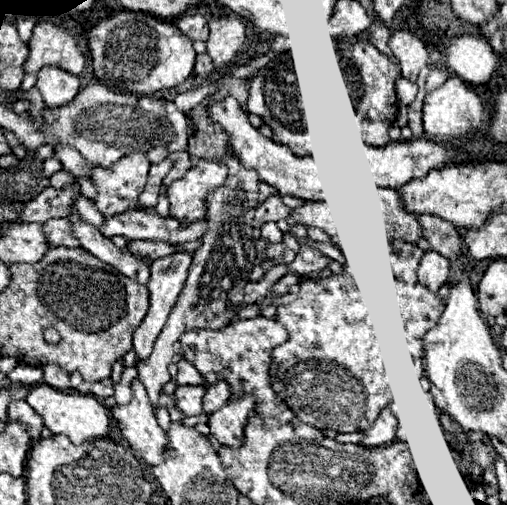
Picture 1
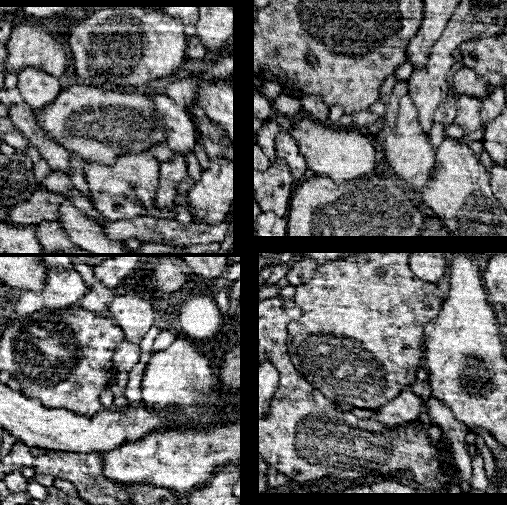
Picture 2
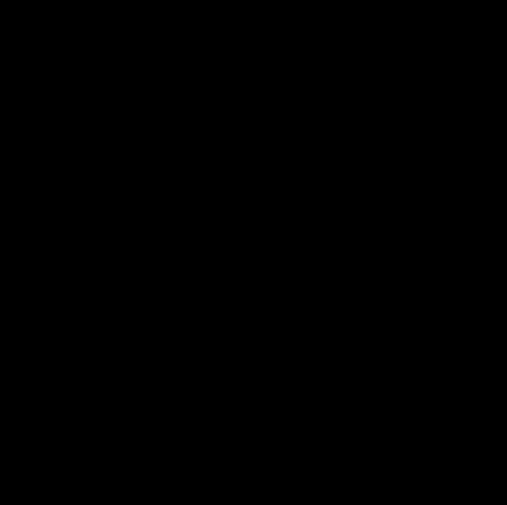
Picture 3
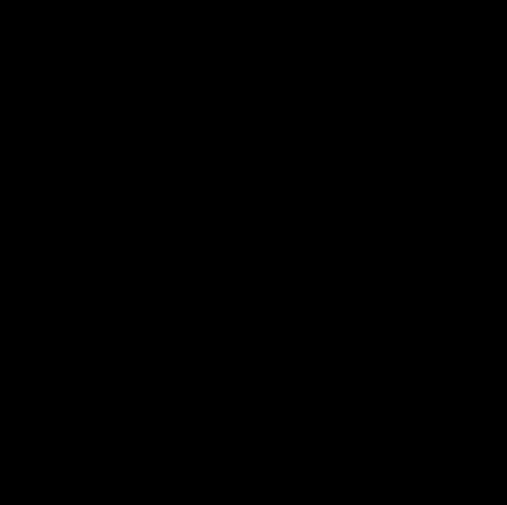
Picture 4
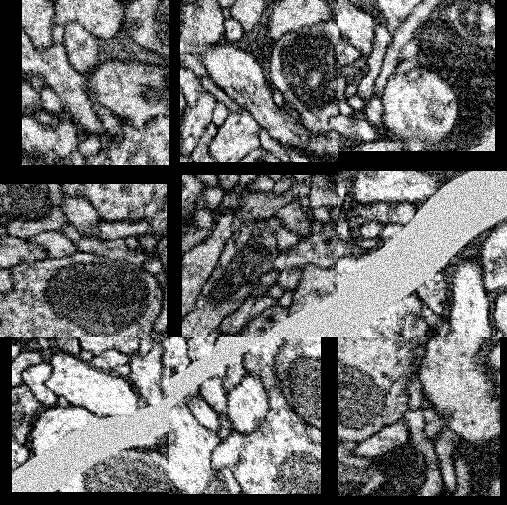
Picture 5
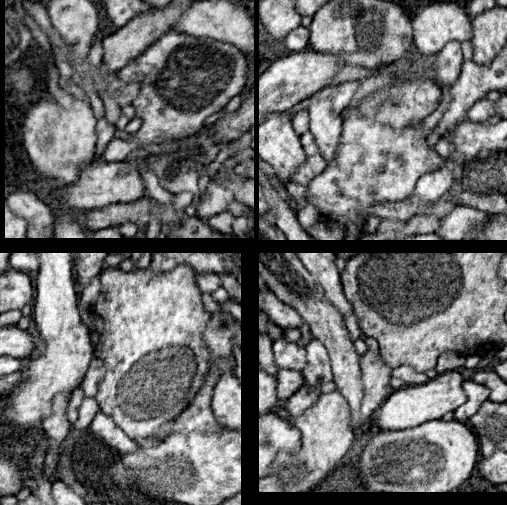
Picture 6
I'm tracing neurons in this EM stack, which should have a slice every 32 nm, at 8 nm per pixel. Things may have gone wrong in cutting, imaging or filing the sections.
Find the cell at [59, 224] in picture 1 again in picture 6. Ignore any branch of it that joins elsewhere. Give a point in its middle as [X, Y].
[459, 227]

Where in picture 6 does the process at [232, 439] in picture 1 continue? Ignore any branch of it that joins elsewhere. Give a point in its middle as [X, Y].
[233, 406]

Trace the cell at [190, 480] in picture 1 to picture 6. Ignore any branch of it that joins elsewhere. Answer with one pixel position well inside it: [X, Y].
[327, 428]

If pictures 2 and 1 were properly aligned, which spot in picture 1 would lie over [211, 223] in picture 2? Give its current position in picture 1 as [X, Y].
[193, 217]

